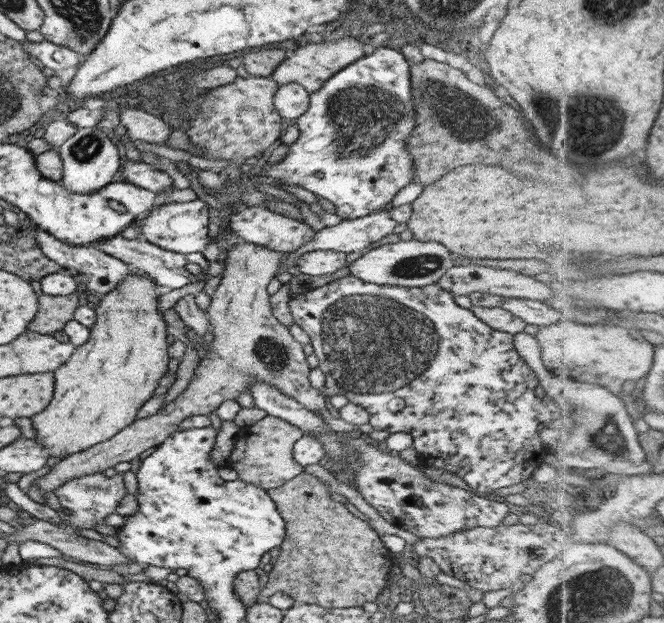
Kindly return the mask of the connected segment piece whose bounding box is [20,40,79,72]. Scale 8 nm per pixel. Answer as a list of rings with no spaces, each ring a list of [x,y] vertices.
[[[24,40],[20,44],[28,55],[38,59],[47,70],[51,69],[53,72],[76,67],[79,62],[78,54],[74,53],[74,50],[47,41],[30,42],[30,40]]]

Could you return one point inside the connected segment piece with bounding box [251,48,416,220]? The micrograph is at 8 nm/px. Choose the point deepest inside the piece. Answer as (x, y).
(351, 150)

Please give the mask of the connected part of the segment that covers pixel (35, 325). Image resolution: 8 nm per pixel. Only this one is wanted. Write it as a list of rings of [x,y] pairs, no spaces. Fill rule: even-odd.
[[[78,291],[64,296],[50,296],[42,293],[37,299],[38,312],[27,328],[32,332],[48,336],[62,330],[63,326],[73,319],[74,312],[80,306]]]

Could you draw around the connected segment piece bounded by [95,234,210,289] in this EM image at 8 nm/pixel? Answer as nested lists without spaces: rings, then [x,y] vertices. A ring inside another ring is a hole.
[[[121,234],[116,235],[114,238],[107,238],[95,244],[96,248],[102,252],[125,262],[127,265],[133,265],[136,270],[142,274],[147,274],[156,284],[160,286],[170,286],[170,288],[182,288],[186,284],[196,282],[205,277],[210,261],[202,255],[202,253],[180,254],[172,251],[164,250],[151,242],[144,239],[127,239]],[[186,264],[199,264],[203,273],[200,275],[193,275],[186,269]]]

